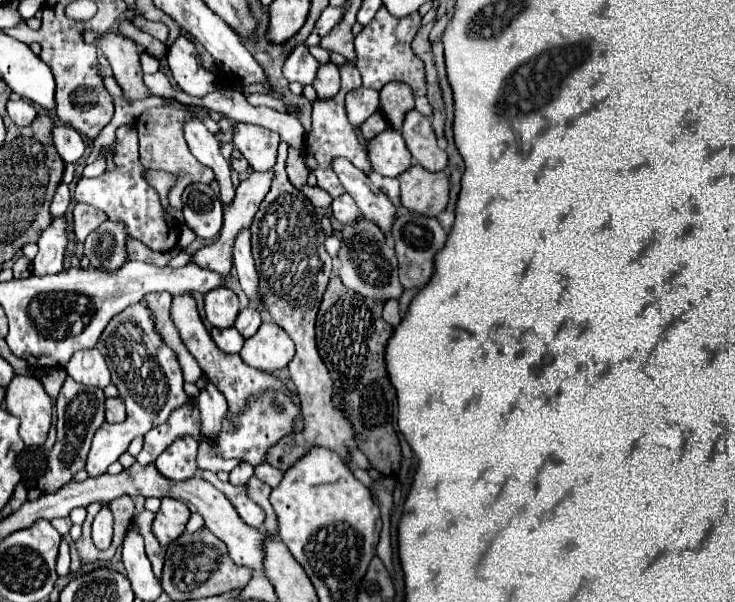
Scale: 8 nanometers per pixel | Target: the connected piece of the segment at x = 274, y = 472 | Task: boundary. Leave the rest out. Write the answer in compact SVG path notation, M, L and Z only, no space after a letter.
M263 462L263 464L259 464L259 466L255 466L255 476L259 478L259 480L263 480L265 484L269 484L271 488L275 488L277 486L277 482L281 480L281 470L277 470L277 468L273 468L271 464L267 464L267 462Z

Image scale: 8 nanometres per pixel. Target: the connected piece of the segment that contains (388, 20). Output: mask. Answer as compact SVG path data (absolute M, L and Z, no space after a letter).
M381 6L375 14L375 18L361 30L361 34L355 36L355 66L363 76L363 86L371 90L381 90L387 82L405 82L411 86L415 98L425 96L425 70L423 62L413 54L411 50L411 40L417 34L421 26L421 16L417 12L405 16L405 18L395 18L387 12L385 6Z

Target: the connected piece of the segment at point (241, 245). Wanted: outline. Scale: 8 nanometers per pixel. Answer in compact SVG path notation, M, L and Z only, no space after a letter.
M239 230L237 238L235 238L235 250L233 250L233 264L241 282L243 292L247 294L247 298L255 304L255 308L259 310L261 302L259 302L259 294L257 294L257 270L255 270L255 262L251 256L251 240L249 240L249 230Z

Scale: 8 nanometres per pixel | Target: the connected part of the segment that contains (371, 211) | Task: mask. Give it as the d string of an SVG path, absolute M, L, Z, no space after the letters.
M335 158L331 166L339 176L343 188L353 196L363 216L379 224L379 228L389 236L391 224L395 220L395 208L389 202L389 198L379 188L373 186L367 174L363 176L361 170L357 166L351 166L351 162L347 162L345 158Z

